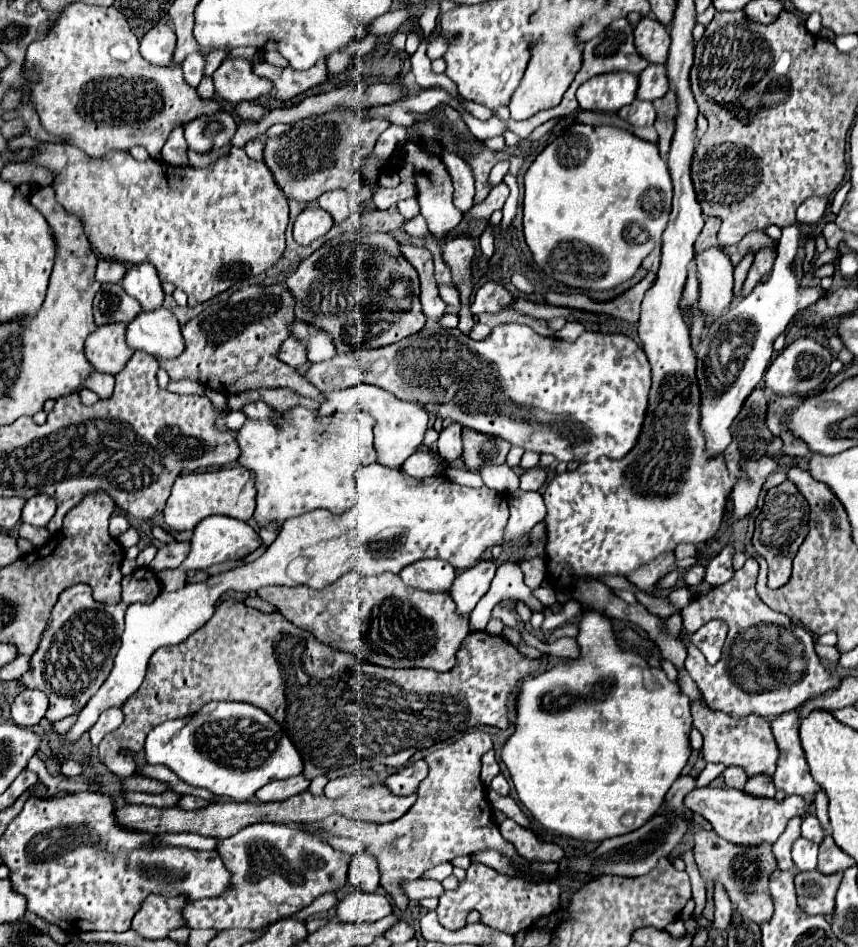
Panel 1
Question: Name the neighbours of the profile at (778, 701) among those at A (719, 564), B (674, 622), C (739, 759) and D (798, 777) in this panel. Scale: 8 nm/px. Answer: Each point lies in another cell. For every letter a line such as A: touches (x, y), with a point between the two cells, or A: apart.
A: touches (725, 582)
B: touches (682, 625)
C: touches (730, 714)
D: touches (782, 713)

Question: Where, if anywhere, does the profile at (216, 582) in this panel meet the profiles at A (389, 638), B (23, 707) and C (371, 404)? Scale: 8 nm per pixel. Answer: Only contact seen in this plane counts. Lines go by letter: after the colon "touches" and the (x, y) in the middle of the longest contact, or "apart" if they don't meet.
A: touches (352, 570)
B: apart
C: touches (387, 466)

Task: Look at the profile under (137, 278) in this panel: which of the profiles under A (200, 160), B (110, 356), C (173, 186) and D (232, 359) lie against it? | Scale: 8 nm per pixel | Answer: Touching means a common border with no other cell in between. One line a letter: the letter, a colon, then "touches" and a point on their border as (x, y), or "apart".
A: apart
B: apart
C: touches (151, 264)
D: apart

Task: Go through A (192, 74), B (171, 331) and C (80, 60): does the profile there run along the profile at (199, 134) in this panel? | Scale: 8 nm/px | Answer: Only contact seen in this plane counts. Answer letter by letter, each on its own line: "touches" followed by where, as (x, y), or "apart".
A: apart
B: apart
C: touches (199, 116)

